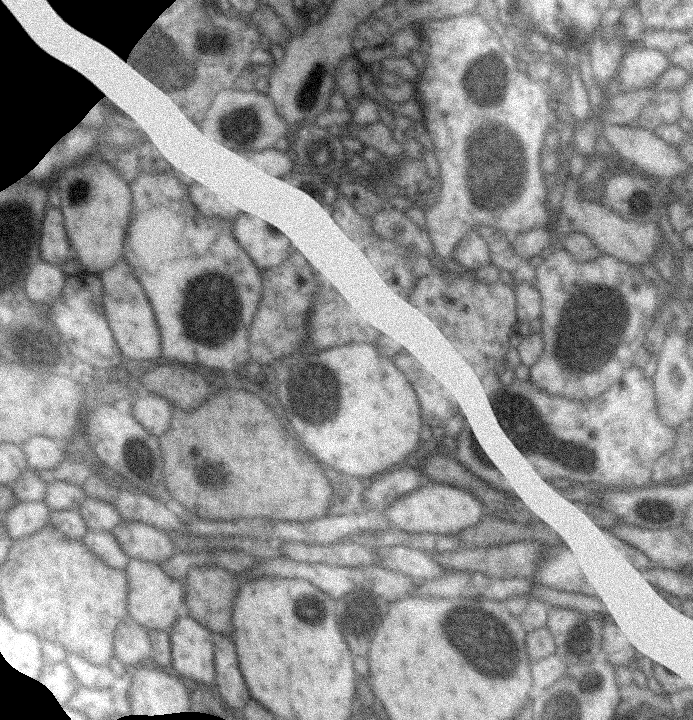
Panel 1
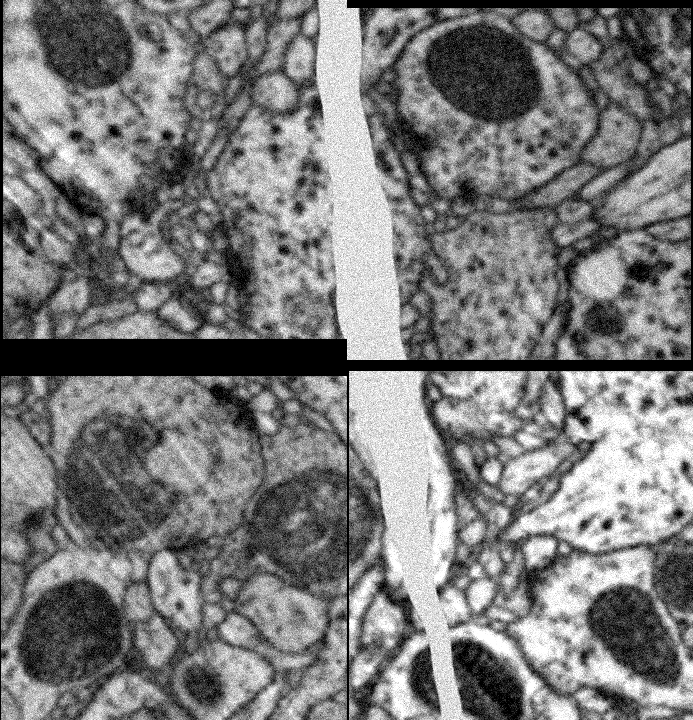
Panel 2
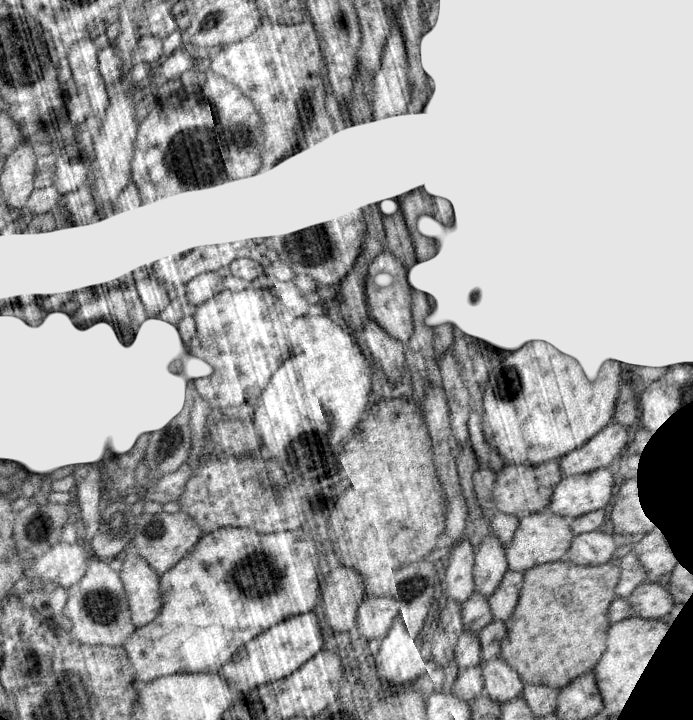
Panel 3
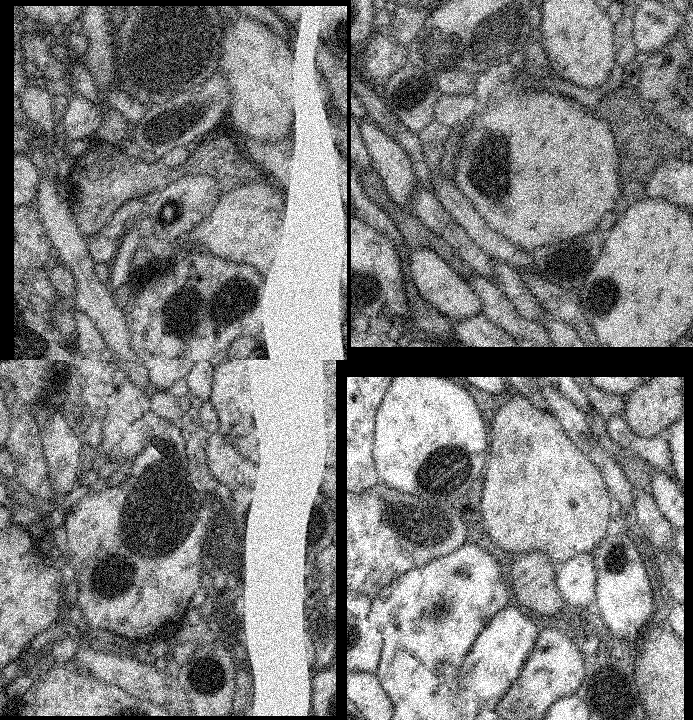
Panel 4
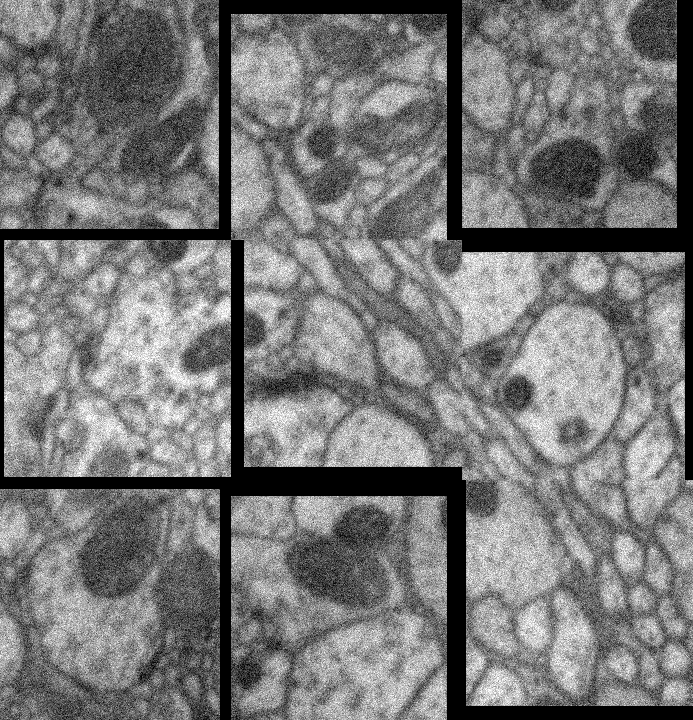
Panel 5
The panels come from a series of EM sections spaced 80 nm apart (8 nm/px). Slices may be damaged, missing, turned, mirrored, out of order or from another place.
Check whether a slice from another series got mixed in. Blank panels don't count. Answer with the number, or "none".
2

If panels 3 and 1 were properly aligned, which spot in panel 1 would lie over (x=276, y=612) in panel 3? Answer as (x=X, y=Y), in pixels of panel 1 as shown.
(x=168, y=320)

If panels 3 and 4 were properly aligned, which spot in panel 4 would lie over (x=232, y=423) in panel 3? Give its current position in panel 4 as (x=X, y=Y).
(x=360, y=492)

